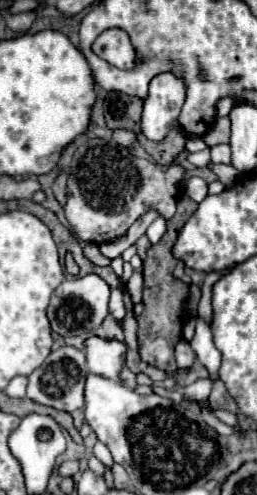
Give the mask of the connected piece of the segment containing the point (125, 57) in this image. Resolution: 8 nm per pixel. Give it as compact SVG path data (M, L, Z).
M109 29L97 37L93 51L119 69L133 69L135 49L129 41L129 35L121 29Z

